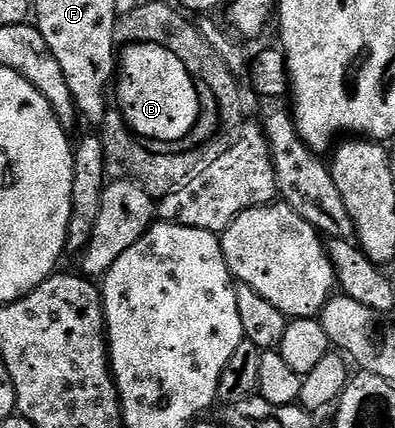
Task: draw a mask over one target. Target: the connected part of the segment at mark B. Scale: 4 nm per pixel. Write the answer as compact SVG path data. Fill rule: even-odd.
M152 43L124 46L117 59L117 87L118 83L118 110L136 136L176 142L193 129L198 119L195 80L169 49Z

